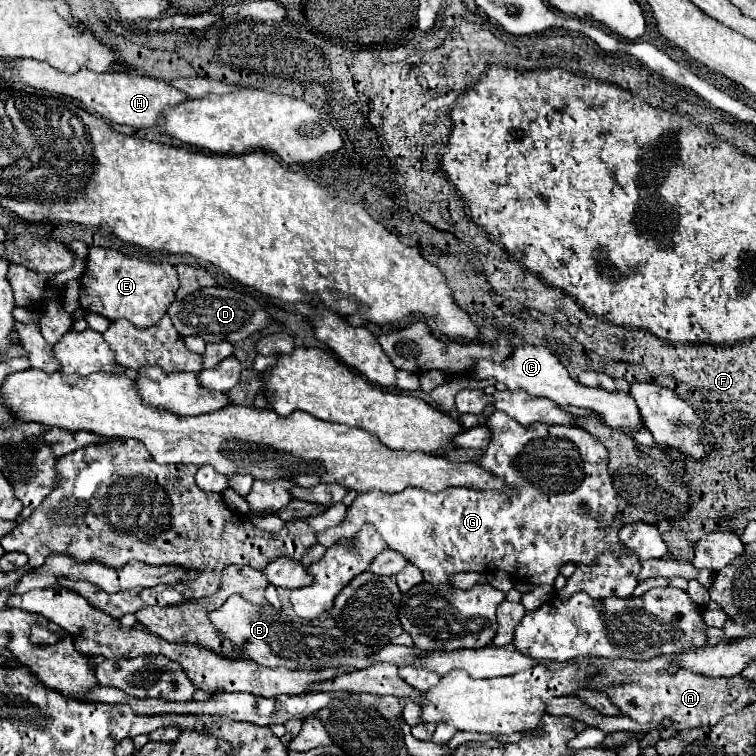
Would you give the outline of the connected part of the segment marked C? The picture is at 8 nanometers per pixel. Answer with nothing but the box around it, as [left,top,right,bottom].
[471,345,643,431]

